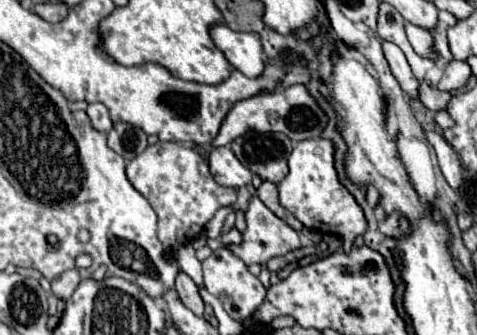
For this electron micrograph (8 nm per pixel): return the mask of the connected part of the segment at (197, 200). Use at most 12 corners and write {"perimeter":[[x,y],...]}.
{"perimeter":[[158,141],[126,165],[176,251],[236,191],[194,149]]}

